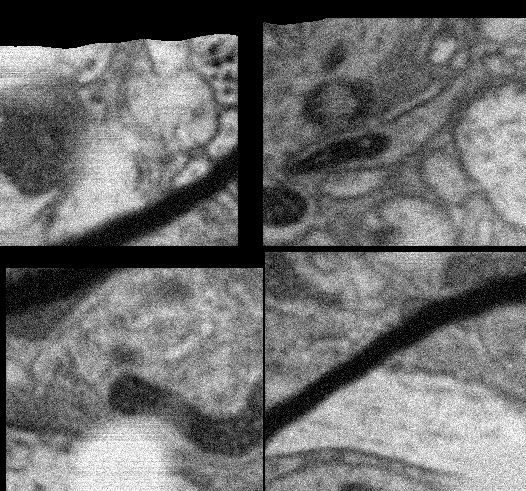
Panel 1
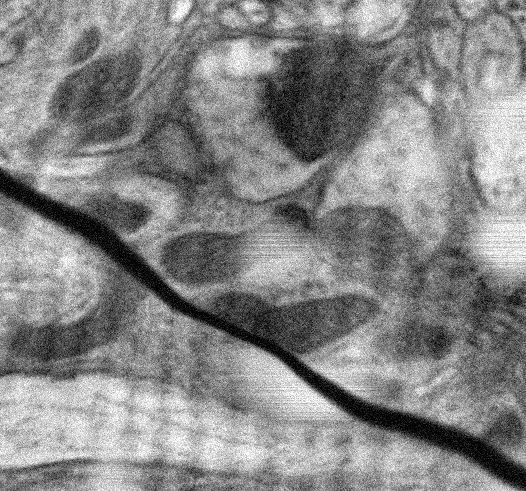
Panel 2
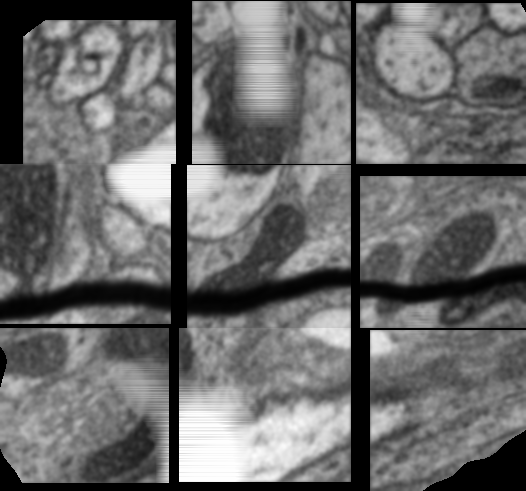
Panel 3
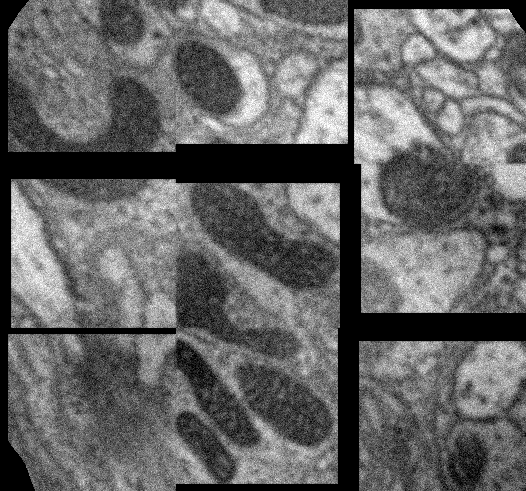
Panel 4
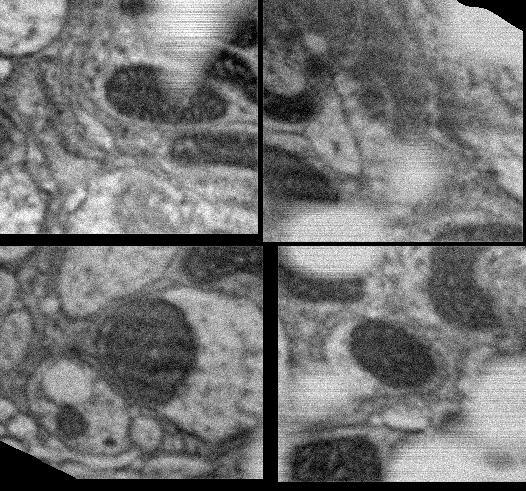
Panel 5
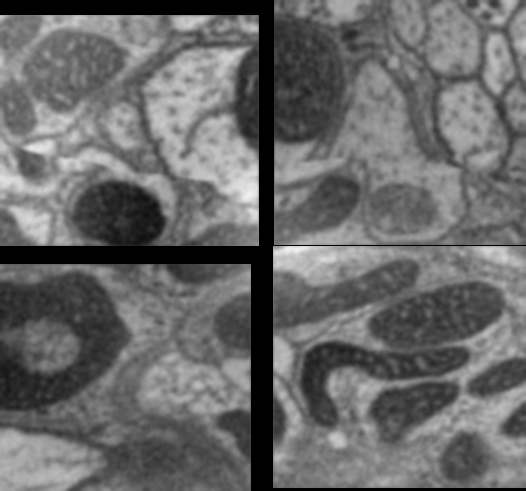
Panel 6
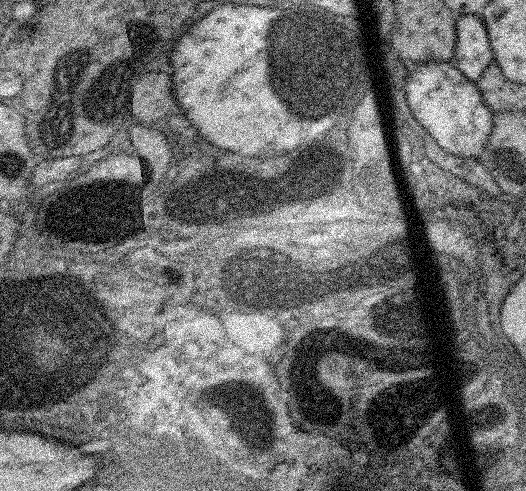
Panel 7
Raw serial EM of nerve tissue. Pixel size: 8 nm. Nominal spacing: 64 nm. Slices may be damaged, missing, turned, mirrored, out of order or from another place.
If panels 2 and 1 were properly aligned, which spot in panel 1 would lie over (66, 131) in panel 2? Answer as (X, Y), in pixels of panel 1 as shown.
(318, 143)

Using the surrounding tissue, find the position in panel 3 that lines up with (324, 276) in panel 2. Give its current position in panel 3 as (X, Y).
(343, 245)

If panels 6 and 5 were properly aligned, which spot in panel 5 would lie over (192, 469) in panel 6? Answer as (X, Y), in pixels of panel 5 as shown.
(444, 94)

